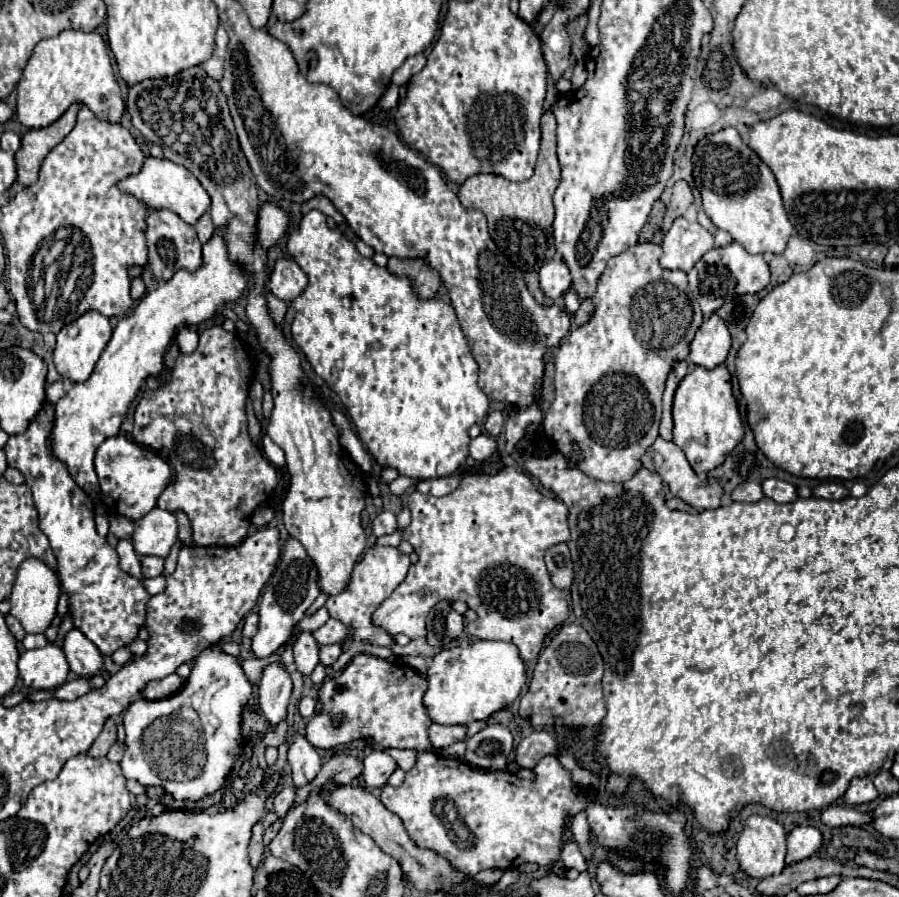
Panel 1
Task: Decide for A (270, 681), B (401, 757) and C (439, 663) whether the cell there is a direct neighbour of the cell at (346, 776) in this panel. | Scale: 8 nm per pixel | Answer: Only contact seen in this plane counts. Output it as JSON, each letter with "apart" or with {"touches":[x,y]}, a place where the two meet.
{"A":"apart","B":"apart","C":"apart"}

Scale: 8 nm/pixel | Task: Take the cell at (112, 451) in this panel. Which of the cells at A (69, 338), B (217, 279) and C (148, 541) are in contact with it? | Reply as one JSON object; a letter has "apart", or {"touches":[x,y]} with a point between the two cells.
{"A":"apart","B":{"touches":[99,446]},"C":{"touches":[146,513]}}

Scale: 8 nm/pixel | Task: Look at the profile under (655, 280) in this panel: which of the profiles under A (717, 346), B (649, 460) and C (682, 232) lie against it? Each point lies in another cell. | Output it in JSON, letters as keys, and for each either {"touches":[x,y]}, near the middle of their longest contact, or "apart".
{"A":{"touches":[693,337]},"B":{"touches":[647,450]},"C":{"touches":[664,267]}}

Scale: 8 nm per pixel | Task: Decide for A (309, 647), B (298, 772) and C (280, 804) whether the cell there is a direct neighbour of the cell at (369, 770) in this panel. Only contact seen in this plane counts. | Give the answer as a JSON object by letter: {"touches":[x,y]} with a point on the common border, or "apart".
{"A":"apart","B":"apart","C":"apart"}

